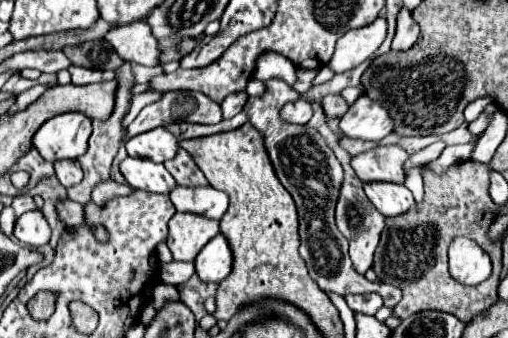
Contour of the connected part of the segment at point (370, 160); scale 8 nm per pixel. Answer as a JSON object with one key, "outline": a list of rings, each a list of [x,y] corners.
{"outline":[[[397,145],[389,147],[375,147],[365,153],[353,157],[355,173],[363,183],[369,181],[389,181],[389,183],[403,183],[405,171],[403,165],[409,155]]]}

